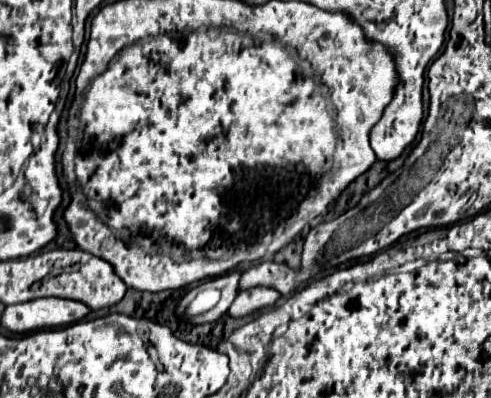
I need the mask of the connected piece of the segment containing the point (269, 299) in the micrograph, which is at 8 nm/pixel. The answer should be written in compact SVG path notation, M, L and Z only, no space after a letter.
M258 286L258 288L252 288L252 290L240 292L236 296L236 300L232 302L232 306L228 308L228 316L242 318L242 316L254 314L256 310L262 310L262 308L272 306L278 298L280 298L280 294L276 290L264 288L264 286Z

